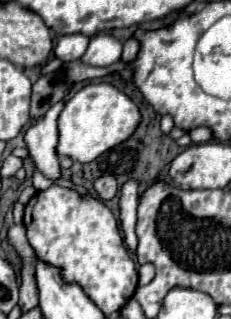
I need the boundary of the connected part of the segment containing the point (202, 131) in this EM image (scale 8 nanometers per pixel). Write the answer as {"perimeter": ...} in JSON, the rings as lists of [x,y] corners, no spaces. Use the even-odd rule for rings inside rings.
{"perimeter":[[[198,127],[189,132],[191,142],[195,144],[208,142],[213,139],[213,133],[208,127]]]}

